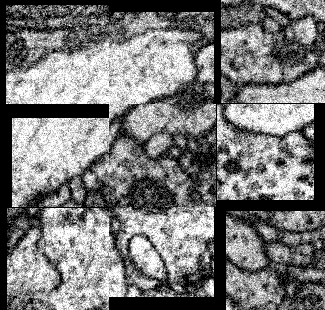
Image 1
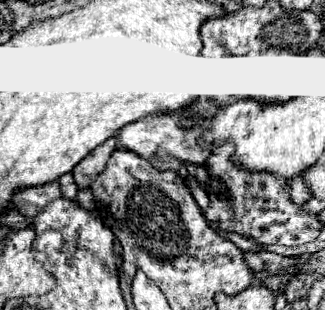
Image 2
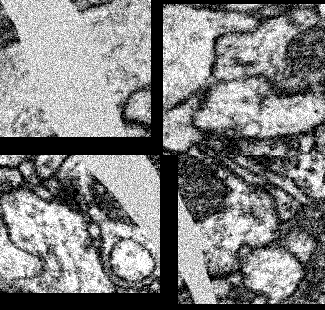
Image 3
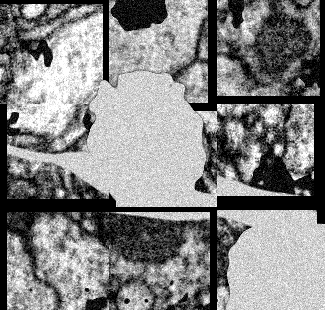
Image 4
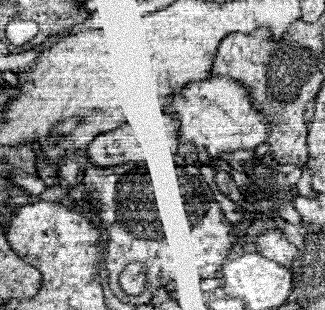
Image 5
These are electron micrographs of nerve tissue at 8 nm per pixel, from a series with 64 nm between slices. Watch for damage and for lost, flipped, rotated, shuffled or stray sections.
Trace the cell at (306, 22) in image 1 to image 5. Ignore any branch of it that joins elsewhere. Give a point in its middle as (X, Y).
(313, 4)

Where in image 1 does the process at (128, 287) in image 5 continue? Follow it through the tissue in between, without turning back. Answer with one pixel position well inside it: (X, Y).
(143, 255)

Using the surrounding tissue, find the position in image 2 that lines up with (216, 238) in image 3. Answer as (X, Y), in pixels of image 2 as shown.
(189, 288)

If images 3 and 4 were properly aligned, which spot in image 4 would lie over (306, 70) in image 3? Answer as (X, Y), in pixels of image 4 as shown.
(280, 55)

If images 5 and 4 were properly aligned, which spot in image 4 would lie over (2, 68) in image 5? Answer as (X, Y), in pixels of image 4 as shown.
(13, 51)

